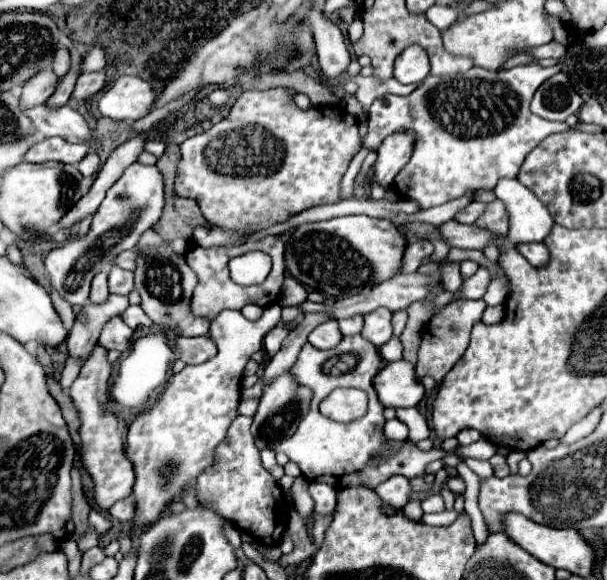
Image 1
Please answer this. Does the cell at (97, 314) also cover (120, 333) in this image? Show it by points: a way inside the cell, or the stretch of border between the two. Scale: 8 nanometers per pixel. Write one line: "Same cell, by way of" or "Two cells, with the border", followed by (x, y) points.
Two cells, with the border (98, 341), (100, 333), (104, 328), (104, 325), (112, 317), (115, 317), (116, 315), (121, 316)

